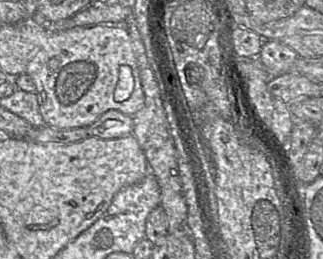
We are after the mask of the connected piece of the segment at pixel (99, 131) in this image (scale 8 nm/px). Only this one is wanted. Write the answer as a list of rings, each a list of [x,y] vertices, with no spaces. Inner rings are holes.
[[[109,110],[84,128],[87,128],[90,138],[117,139],[132,134],[133,117],[118,110]]]

